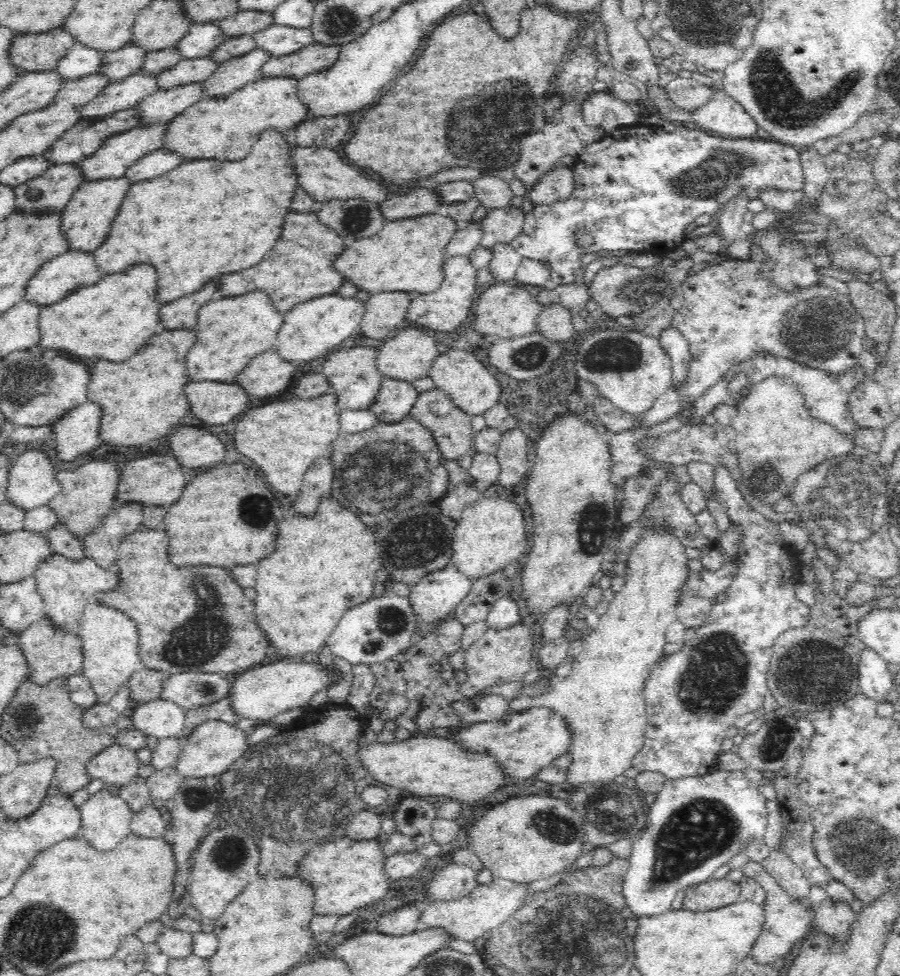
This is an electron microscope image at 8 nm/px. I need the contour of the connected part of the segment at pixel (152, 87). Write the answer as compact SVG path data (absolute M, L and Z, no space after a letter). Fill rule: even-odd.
M134 72L122 80L109 82L94 100L79 110L79 118L102 119L110 114L135 108L146 96L158 90L156 76Z

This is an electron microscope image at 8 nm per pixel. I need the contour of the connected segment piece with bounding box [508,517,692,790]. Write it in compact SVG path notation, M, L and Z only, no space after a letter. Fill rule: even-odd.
M654 517L650 518L643 533L628 550L624 585L615 592L607 611L600 617L592 632L581 638L582 651L572 659L572 673L566 678L556 679L548 694L535 698L522 694L519 698L508 701L508 712L544 707L557 711L566 718L574 735L569 752L572 764L568 768L567 785L571 790L622 780L625 770L632 766L633 758L642 750L647 726L647 704L643 691L651 671L665 655L664 647L668 644L666 628L678 621L678 604L692 574L688 566L686 547L674 533L674 529L662 525L662 522L654 522Z

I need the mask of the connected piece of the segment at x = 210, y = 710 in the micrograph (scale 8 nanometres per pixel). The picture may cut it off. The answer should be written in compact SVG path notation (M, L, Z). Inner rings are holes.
M226 696L226 698L214 702L212 705L186 712L185 727L182 729L182 733L177 736L181 740L181 748L186 746L190 734L196 729L196 725L201 725L207 721L221 721L236 726L239 719L232 709L230 697Z

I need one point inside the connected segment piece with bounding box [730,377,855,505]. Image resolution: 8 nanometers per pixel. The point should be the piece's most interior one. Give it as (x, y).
(777, 439)

